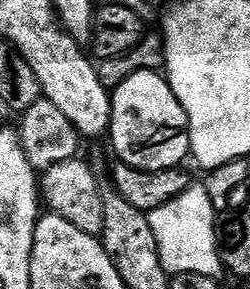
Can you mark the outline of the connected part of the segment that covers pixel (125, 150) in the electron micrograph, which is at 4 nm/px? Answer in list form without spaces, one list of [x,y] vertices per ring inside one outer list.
[[[137,70],[111,93],[108,139],[114,145],[114,158],[149,174],[177,170],[190,153],[188,116],[176,100],[170,83],[158,70]]]

